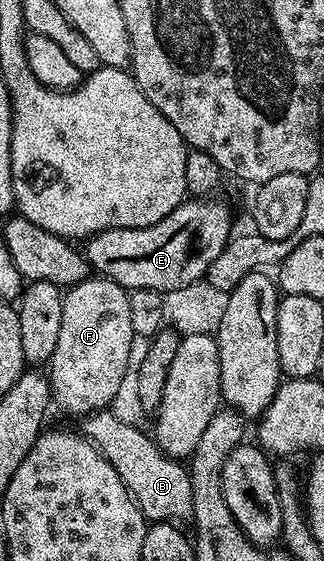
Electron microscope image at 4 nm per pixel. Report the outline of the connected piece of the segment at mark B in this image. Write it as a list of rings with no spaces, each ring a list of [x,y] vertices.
[[[101,410],[83,417],[83,435],[101,454],[108,459],[110,466],[118,470],[118,478],[126,486],[126,490],[132,495],[132,501],[142,510],[145,520],[149,522],[181,522],[187,521],[192,515],[192,483],[188,477],[187,467],[179,459],[167,456],[155,439],[148,436],[140,428],[127,424],[120,416],[115,416],[112,410]]]

